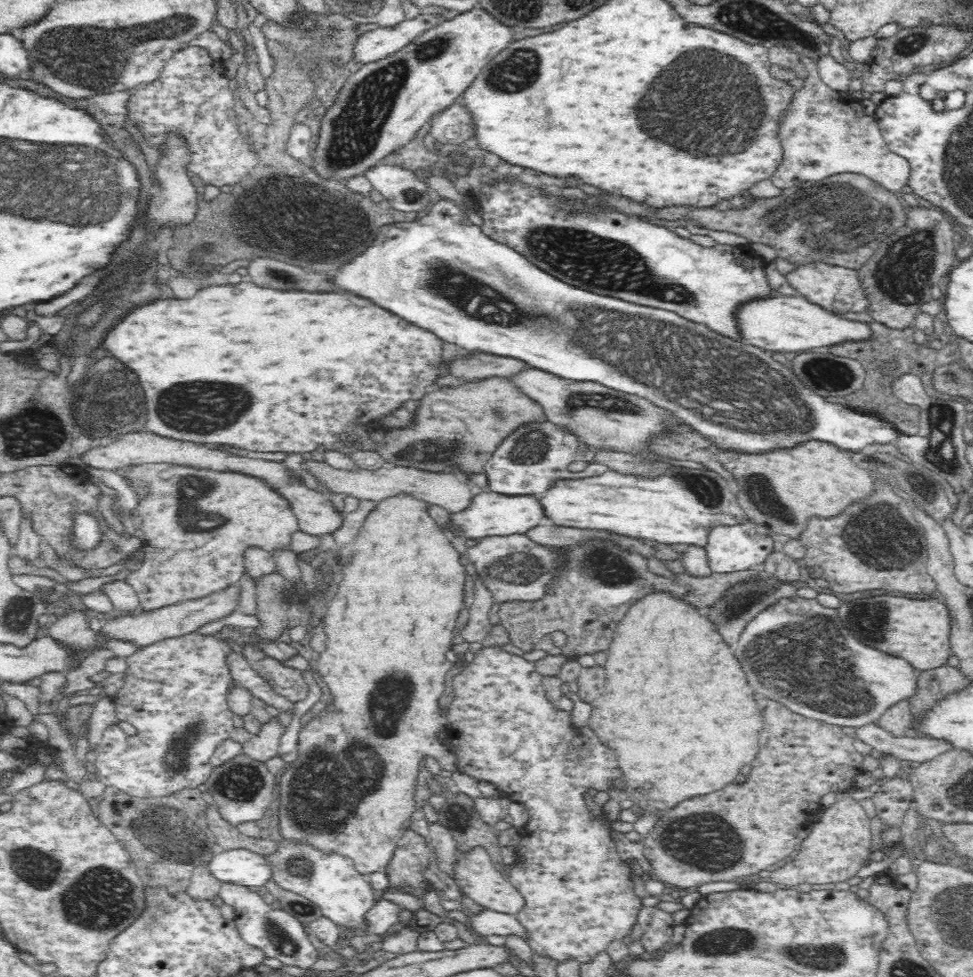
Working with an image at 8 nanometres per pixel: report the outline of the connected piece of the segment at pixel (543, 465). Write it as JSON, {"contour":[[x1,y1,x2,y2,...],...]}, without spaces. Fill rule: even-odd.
{"contour":[[546,420,540,424,526,424,504,438,491,454,490,460,484,463,483,470,487,475,489,492,507,496,542,496,554,486,556,480,576,480,594,474,600,475,609,468,592,462,590,453,578,444,577,438],[576,459,582,459,586,464,584,470,570,470,570,464]]}

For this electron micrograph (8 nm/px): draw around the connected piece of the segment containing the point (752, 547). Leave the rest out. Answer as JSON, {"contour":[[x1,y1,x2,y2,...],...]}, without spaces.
{"contour":[[755,522,734,526,718,526,709,532,705,547,709,567,713,573,734,573,762,567,763,562,773,554,774,540,769,527]]}

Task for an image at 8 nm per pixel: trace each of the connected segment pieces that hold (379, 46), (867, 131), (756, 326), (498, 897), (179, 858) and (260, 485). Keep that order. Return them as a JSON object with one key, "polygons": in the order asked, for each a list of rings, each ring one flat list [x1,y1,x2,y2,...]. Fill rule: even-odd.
{"polygons":[[[427,9,412,20,405,18,396,26,377,27,356,40,353,58,361,65,377,62,408,46,417,36,445,21,440,14]],[[808,61,806,68,807,75,802,80,802,86,794,88,791,99,777,118,775,131,781,147,781,161,772,173,773,184,781,189,790,189,799,183,821,181,833,174,856,173,874,179,894,195,901,195,900,190,906,186,911,171,909,162,888,148,876,119,866,114,859,101,852,100,848,93,832,90,824,84,816,63]],[[778,294,742,304,738,310,738,327,744,342,772,352,800,352,810,348,829,348,846,342,868,342,874,336,870,323,835,316,832,311,808,302,799,294]],[[472,848,469,852,459,854,455,866,455,881,459,889,464,891,475,903,486,909,517,914,524,908,525,898,518,889,507,879,506,872,497,871,492,863,492,858,482,848]],[[106,786,98,799,91,800,91,809,97,819,128,851,130,866,147,881,150,889,165,889,170,897,184,892,203,852,214,852,214,834,206,822,208,804,202,798,202,788,180,790,172,796,135,798]],[[153,462,128,465,123,472,123,476,134,483,135,490,141,496,152,496,150,502,140,510,140,516,144,516,142,528,148,542,148,554,144,556,141,567,125,578,136,591,142,610,156,610,161,606,200,598,237,583,244,574,242,558,246,548,262,549,270,554,291,549,292,534,300,532,289,500,266,479,262,479,262,476,249,474,248,471]]]}

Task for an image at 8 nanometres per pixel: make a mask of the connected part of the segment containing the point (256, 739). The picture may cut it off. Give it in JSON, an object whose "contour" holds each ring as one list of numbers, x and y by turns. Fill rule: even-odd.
{"contour":[[278,717,265,719,258,733,253,733,249,741,241,744,241,754,260,763,266,763,269,758,276,756,281,736,286,732]]}

